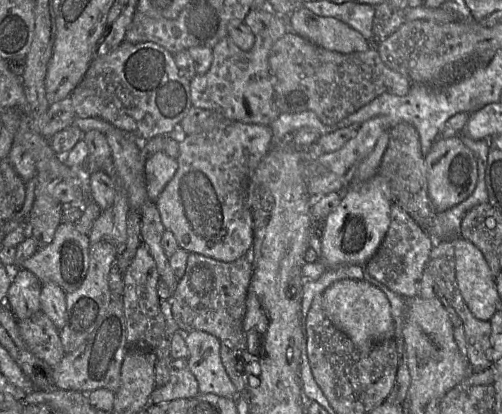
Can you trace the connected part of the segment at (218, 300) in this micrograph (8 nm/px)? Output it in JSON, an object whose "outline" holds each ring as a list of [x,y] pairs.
{"outline":[[[189,252],[187,266],[169,301],[179,331],[204,331],[220,341],[223,366],[234,384],[238,396],[245,388],[242,354],[246,338],[243,321],[246,314],[247,291],[252,277],[252,259],[246,254],[232,262],[224,262],[205,255]]]}

